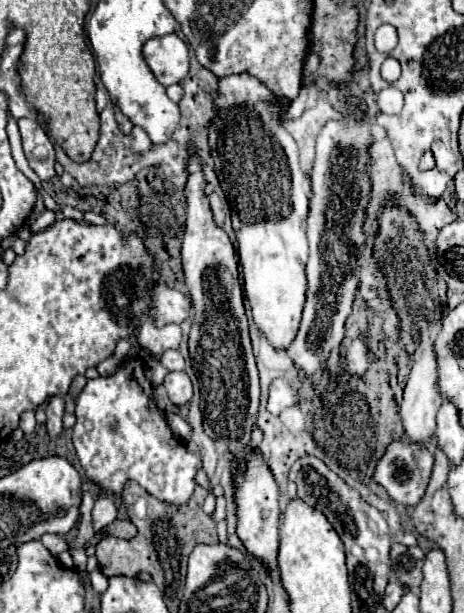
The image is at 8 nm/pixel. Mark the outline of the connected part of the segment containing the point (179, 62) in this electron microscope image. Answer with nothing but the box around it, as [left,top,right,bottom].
[144,34,190,86]

